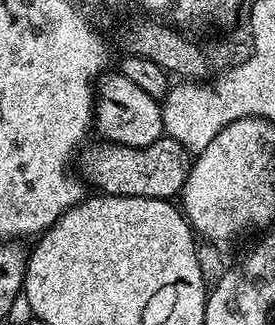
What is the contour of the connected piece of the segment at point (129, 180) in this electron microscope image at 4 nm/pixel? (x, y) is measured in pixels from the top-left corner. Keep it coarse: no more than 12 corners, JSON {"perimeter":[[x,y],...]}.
{"perimeter":[[178,141],[85,146],[97,192],[169,201],[193,156]]}

